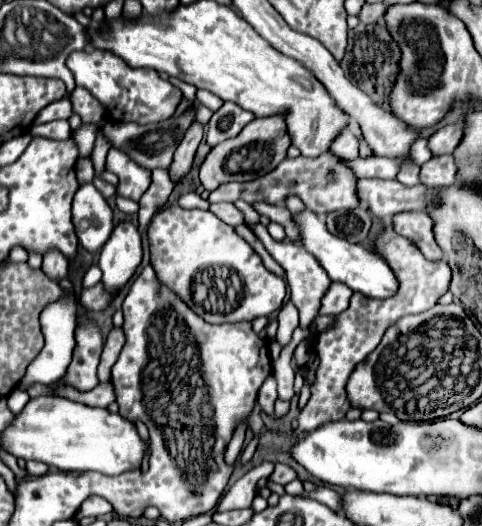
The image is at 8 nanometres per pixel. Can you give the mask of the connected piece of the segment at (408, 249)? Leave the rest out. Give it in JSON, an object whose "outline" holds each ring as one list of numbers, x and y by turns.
{"outline":[[390,222,384,226,382,234,378,236,376,248,380,250,380,256,394,270,394,274,400,282,400,290,396,292,396,296,386,298,386,300,374,300,374,298,364,298,362,294,354,294,348,310,344,310,342,314,336,316,336,326,332,330,316,334,314,350,320,356,320,366,316,370,316,378,310,388,312,396,310,396,308,404,302,408,300,418,298,418,302,430,310,432,310,430,316,430,320,424,344,420,344,416,350,408,344,388,346,388,348,376,354,372,356,364,360,364,380,344,388,326,396,324,406,314,420,314,424,310,432,308,436,304,436,300,442,294,446,294,446,290,448,290,450,268,448,268,446,260,440,260,440,262,426,260,410,240,398,236,392,230]]}

